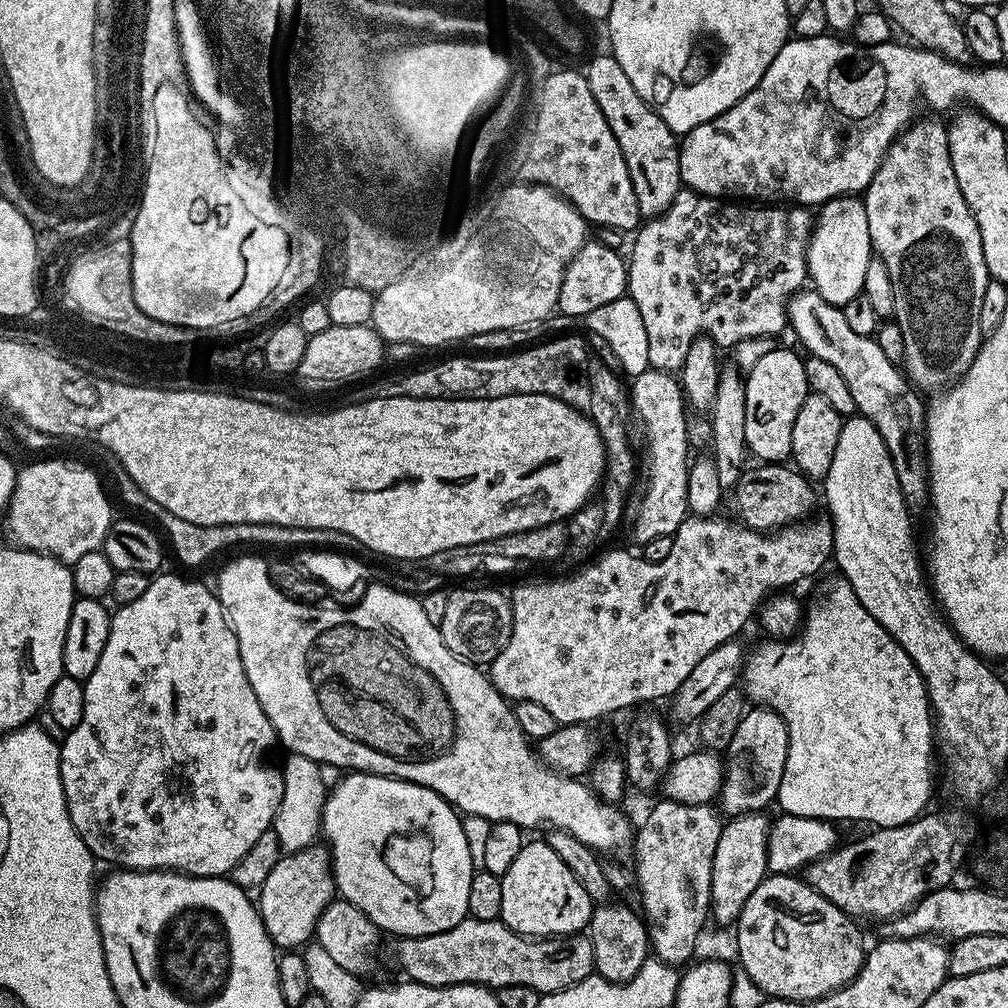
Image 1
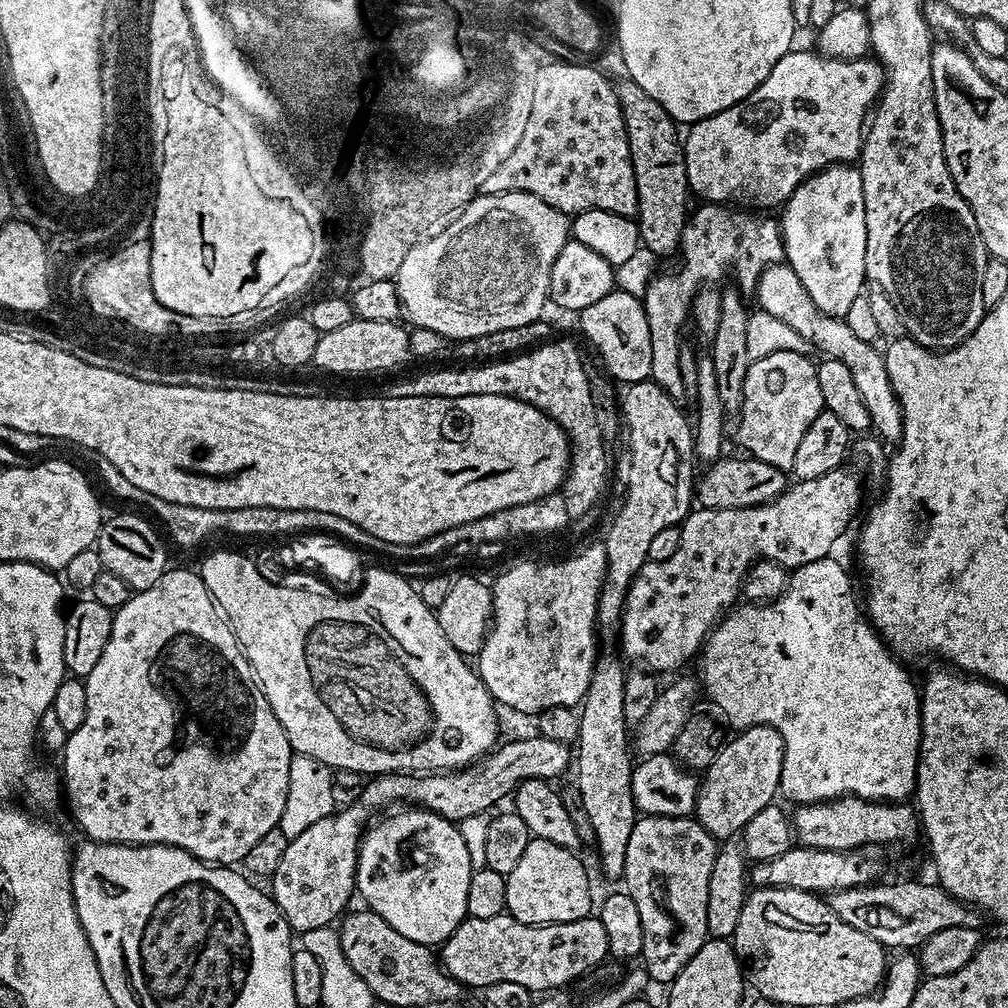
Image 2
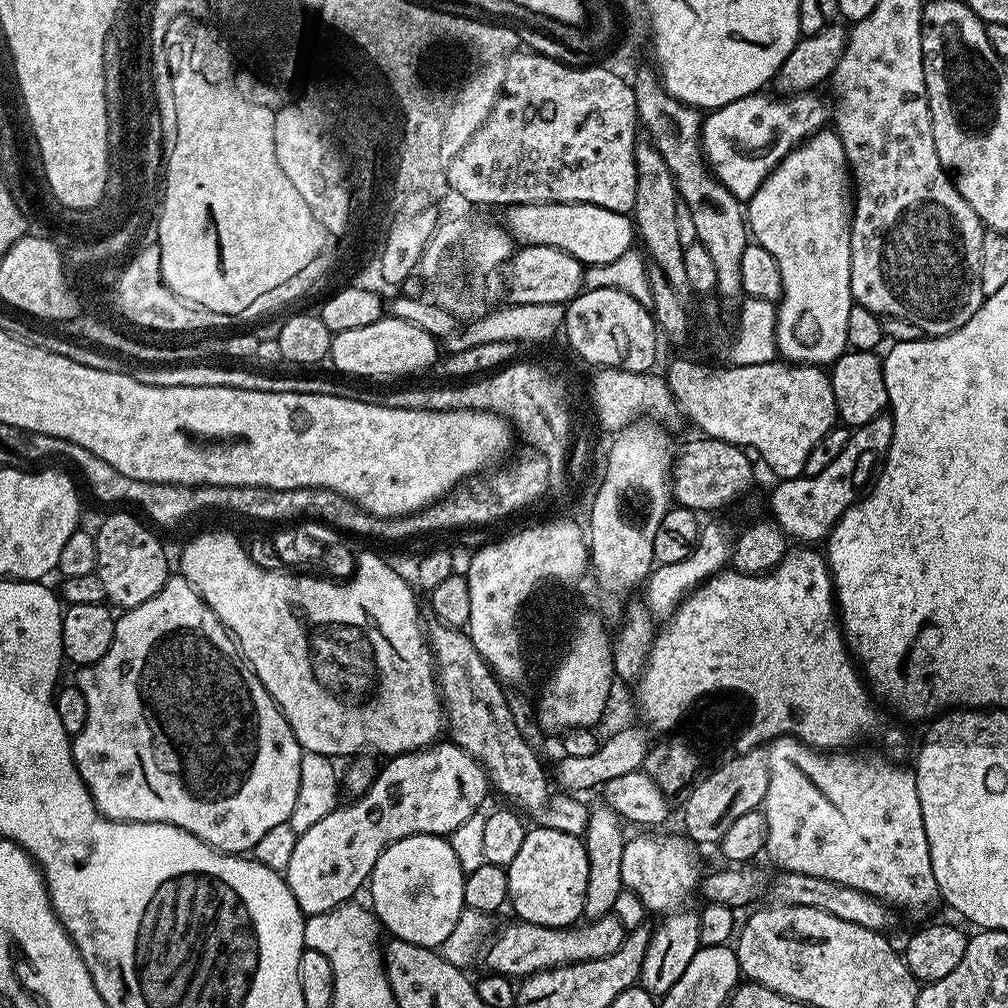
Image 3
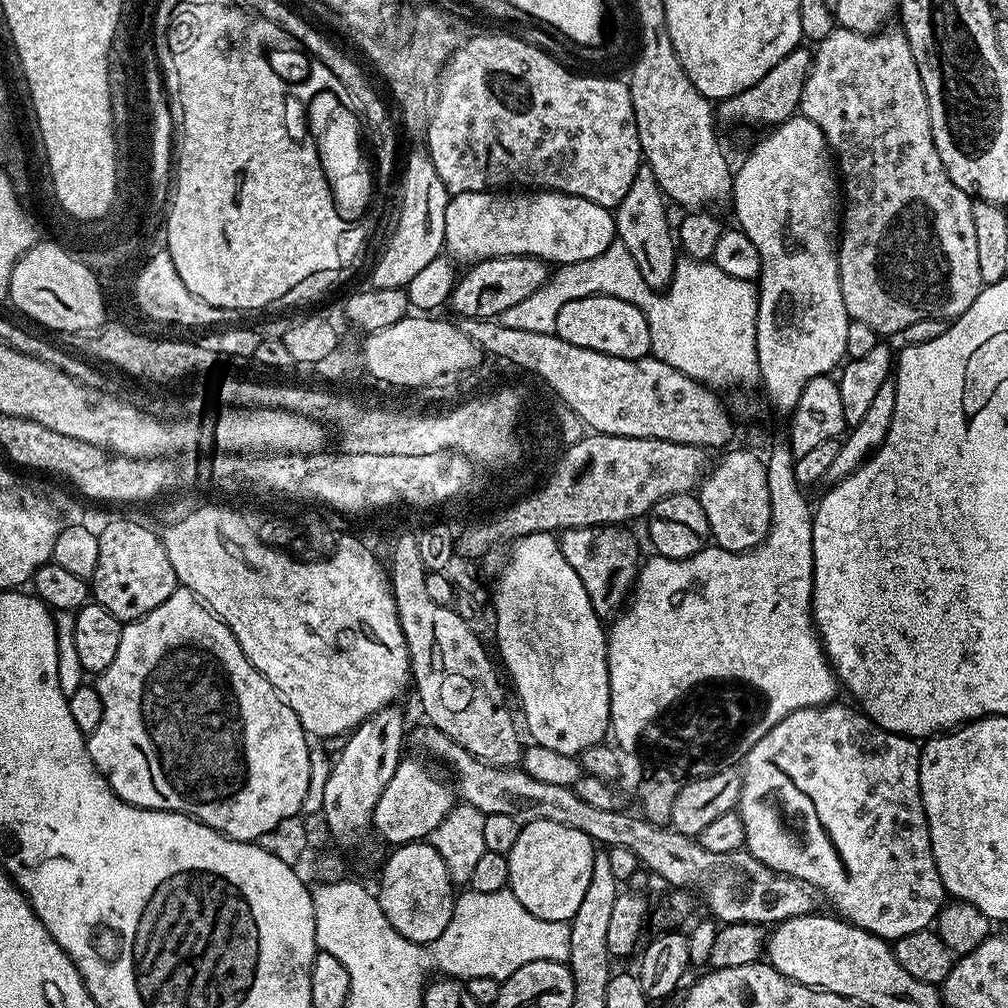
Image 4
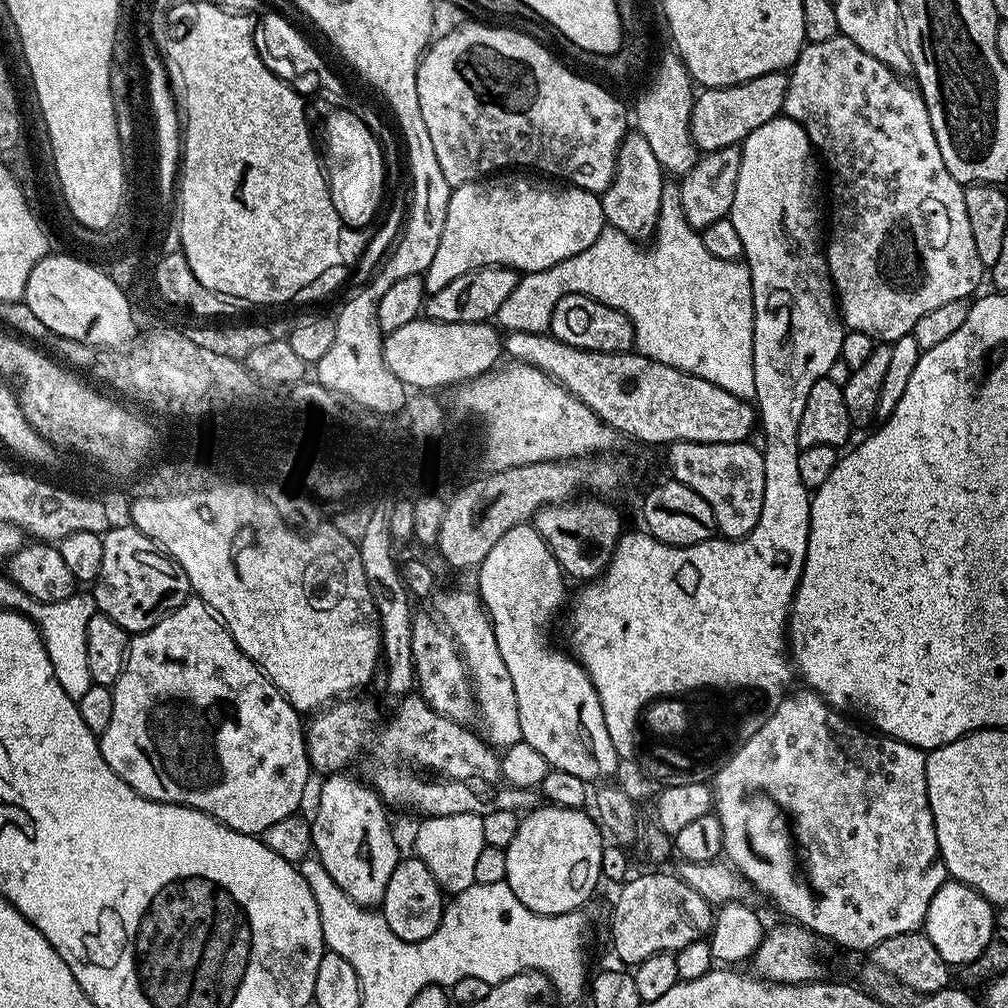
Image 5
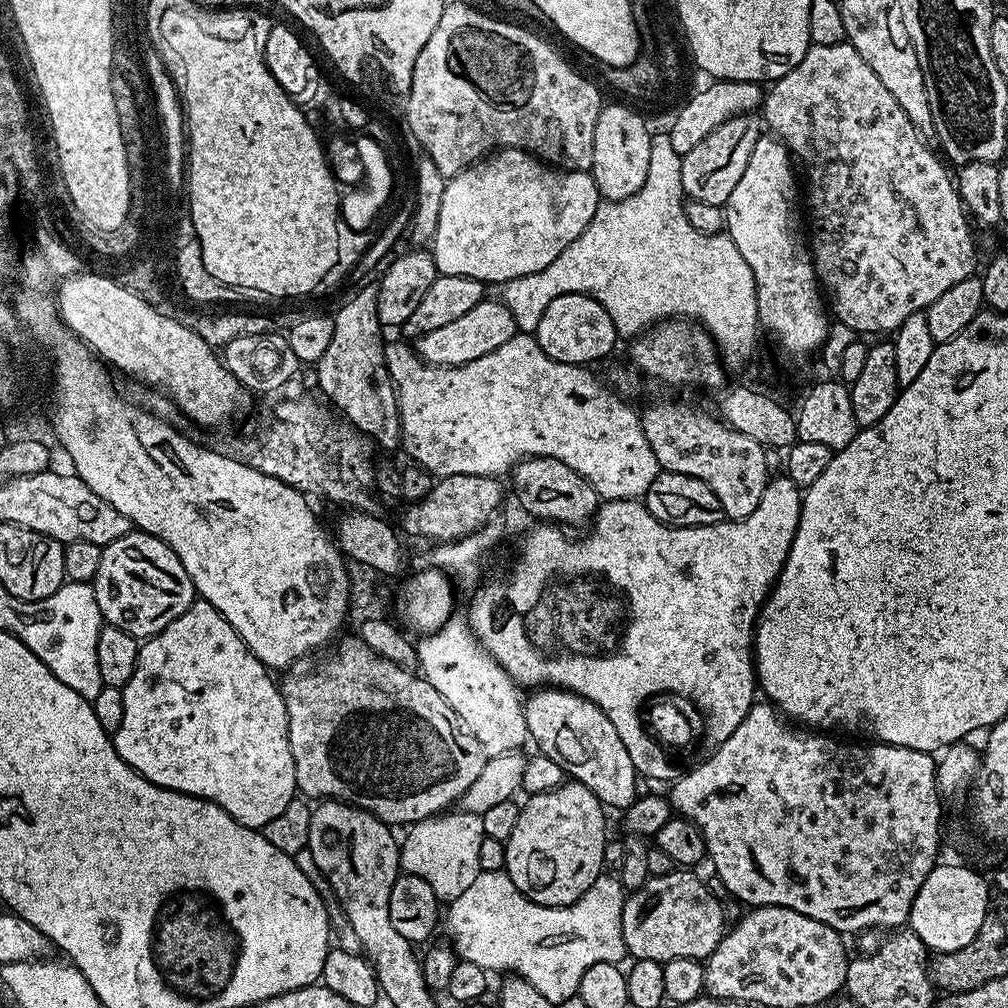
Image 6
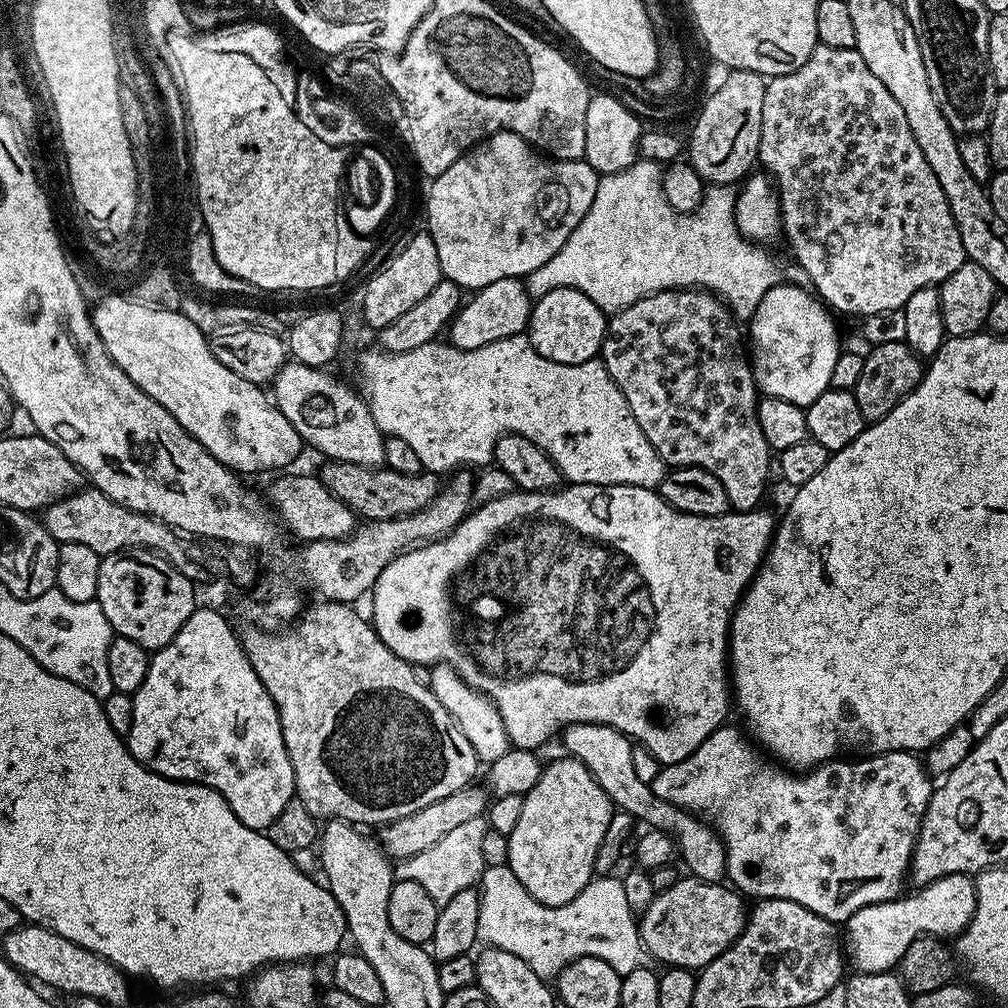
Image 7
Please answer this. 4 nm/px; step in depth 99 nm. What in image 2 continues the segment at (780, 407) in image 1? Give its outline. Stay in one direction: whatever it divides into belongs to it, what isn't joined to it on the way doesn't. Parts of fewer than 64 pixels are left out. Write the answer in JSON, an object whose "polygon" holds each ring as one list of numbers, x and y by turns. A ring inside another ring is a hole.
{"polygon":[[775,352,764,356,760,360,753,360,748,365,748,373,744,382,744,397,740,403,738,419,740,425,736,428,736,436,740,444,745,448,749,457,770,462,770,466,791,469,794,462,794,453,798,451,798,445,802,442,806,429,814,418,818,418,820,412,825,411,822,402,822,389,818,386,818,374,816,364,808,361,809,357,802,352]]}

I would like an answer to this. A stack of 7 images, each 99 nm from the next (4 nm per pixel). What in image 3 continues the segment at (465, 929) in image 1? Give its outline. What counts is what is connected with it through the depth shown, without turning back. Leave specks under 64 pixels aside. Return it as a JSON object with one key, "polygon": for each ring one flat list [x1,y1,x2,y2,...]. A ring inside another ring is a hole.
{"polygon":[[609,914,598,918,597,920,588,920,587,922,577,922,566,928,551,928,550,926,542,926,541,924,525,924,523,922,515,922,516,924,508,924,496,937,492,940,492,945,485,947,482,952,482,960,484,956,485,969,488,972,497,972,499,976,509,978,523,978,541,972,547,968,557,968,559,964,577,964,583,960,593,960,594,958,606,958,606,954,614,954,614,950,618,950,618,946,622,946,626,935,626,929,616,915]]}

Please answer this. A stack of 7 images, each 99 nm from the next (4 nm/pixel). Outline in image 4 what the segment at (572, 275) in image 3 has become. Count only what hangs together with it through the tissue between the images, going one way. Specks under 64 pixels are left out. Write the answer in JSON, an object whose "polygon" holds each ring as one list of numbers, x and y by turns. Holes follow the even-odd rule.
{"polygon":[[495,256,489,260,477,260,471,265,469,272,460,276,460,281,450,288,450,308,460,318,478,318,494,320,499,318,502,310,510,310,517,302,523,302,547,282,550,268,543,260,534,256]]}

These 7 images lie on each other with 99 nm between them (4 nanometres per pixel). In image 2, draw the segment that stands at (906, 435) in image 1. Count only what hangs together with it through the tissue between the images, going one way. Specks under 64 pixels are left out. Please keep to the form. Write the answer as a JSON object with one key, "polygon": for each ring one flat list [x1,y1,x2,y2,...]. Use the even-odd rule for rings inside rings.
{"polygon":[[787,262,772,264,766,270,762,270,756,283,754,299,760,303,757,304,759,311,774,314,774,318,782,318,786,326,793,328,813,349,817,348,818,351,824,352,820,354,827,359,846,362,855,384,858,385,858,394,862,394,862,402,866,402,866,410,870,410,875,435,884,442,899,441,904,429,904,415,898,398,890,386,890,374,886,374,881,349,876,344,862,342,862,338,857,338,841,317,826,316,823,312,819,312,810,294,806,294,806,288,802,286,798,274,794,274,794,270]]}

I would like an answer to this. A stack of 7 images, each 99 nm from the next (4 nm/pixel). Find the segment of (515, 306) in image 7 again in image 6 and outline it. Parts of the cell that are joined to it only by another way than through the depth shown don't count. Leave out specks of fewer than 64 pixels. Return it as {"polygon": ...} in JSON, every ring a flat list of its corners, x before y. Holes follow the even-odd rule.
{"polygon":[[486,298,474,306,467,314,462,314,455,322,449,322,438,330,430,330,430,334,419,337,418,355,427,364,441,364,447,368,462,366,466,362,474,362,474,358,482,358,482,354,490,354,490,350,498,350,502,342,510,342,518,334,514,314,506,310,503,302,496,298]]}

